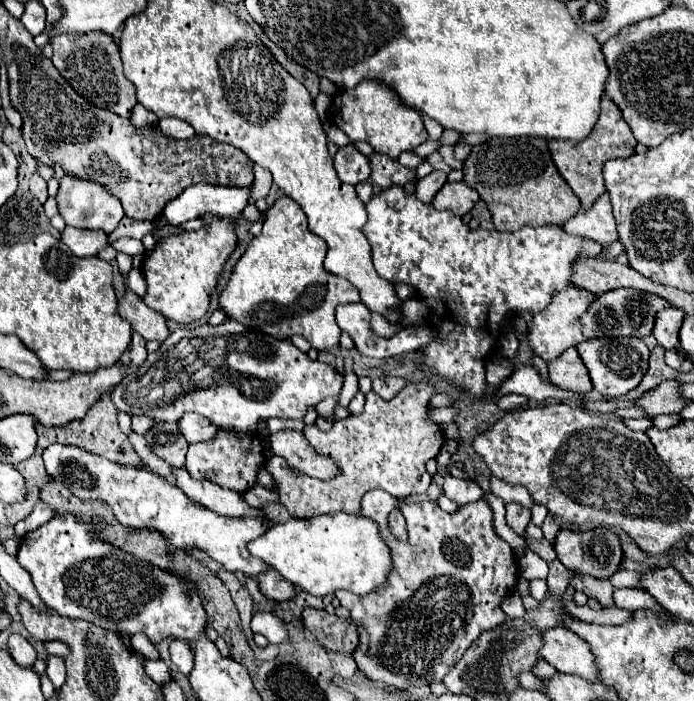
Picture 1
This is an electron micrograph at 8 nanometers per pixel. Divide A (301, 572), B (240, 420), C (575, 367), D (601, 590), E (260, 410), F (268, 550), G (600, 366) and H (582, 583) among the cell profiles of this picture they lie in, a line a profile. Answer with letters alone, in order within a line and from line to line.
A F
B E
C
D H
G

